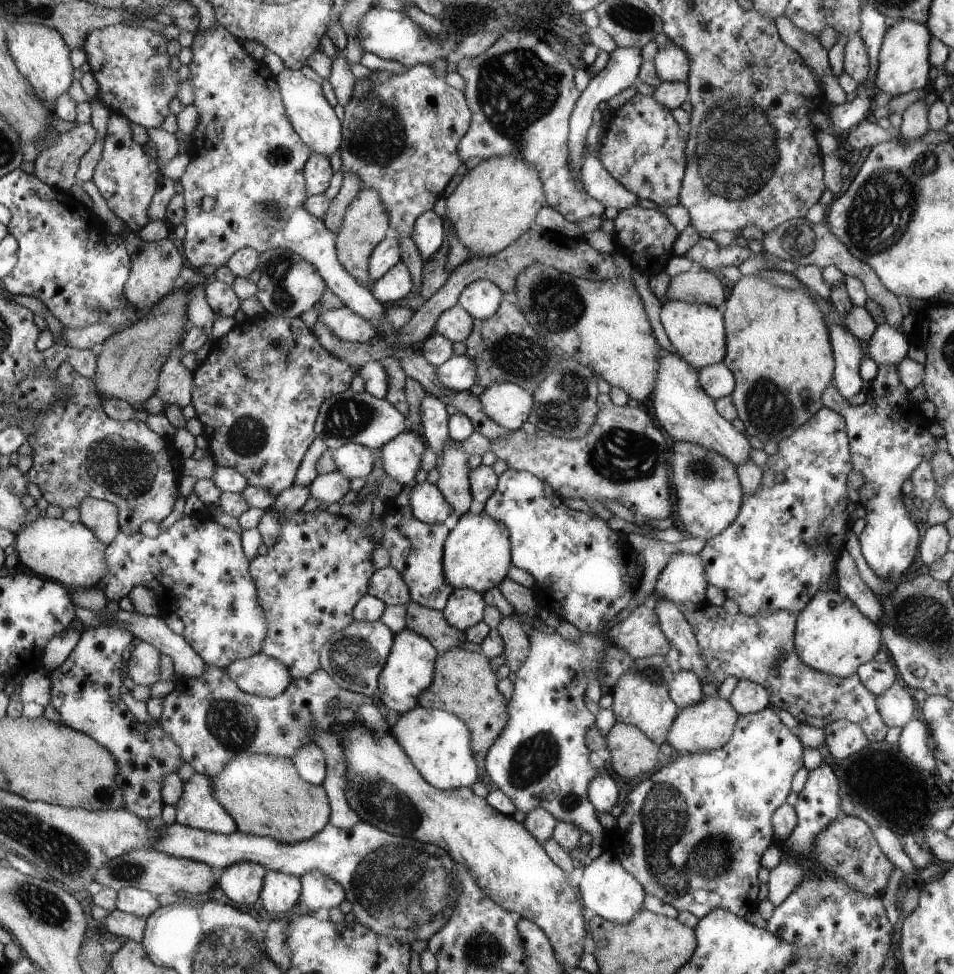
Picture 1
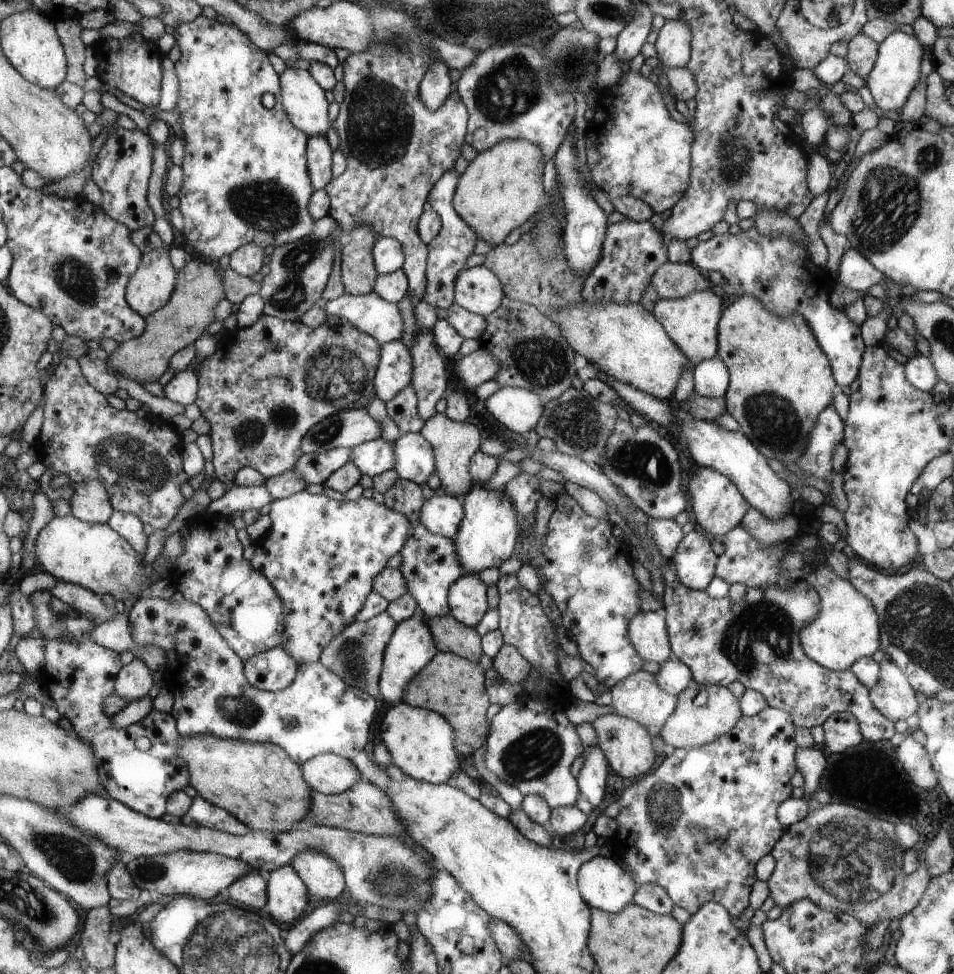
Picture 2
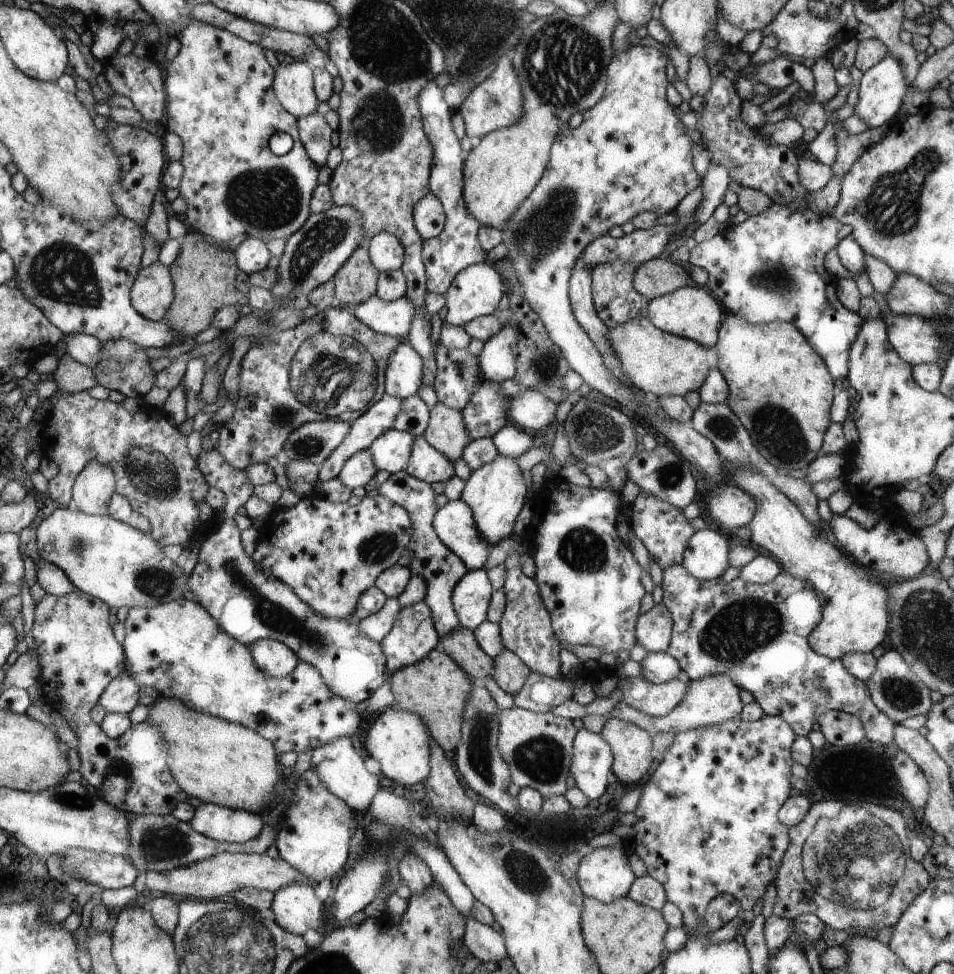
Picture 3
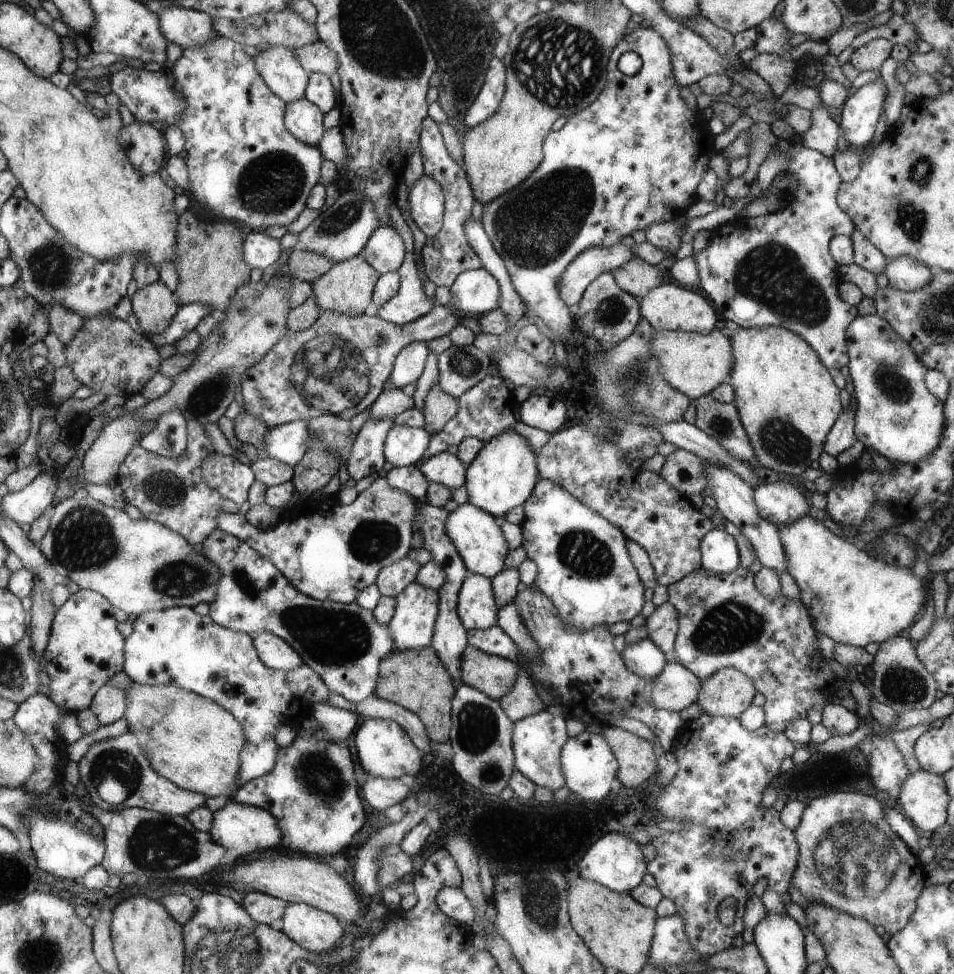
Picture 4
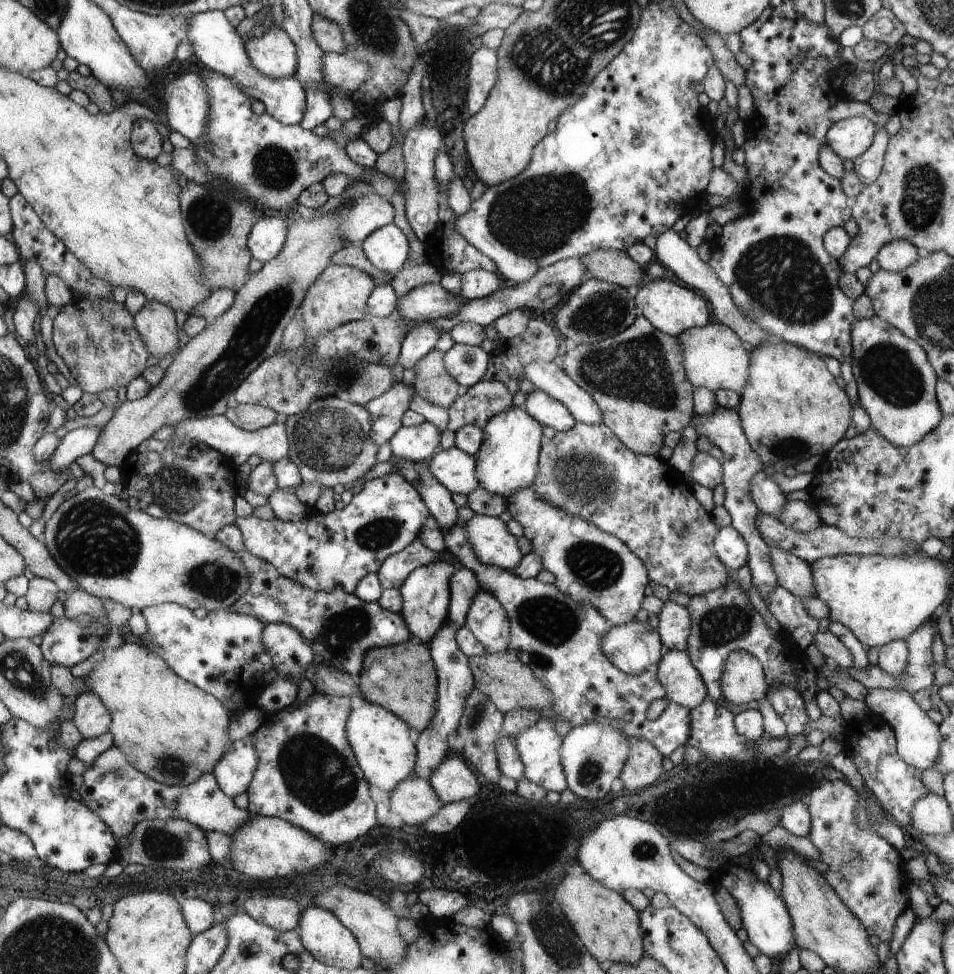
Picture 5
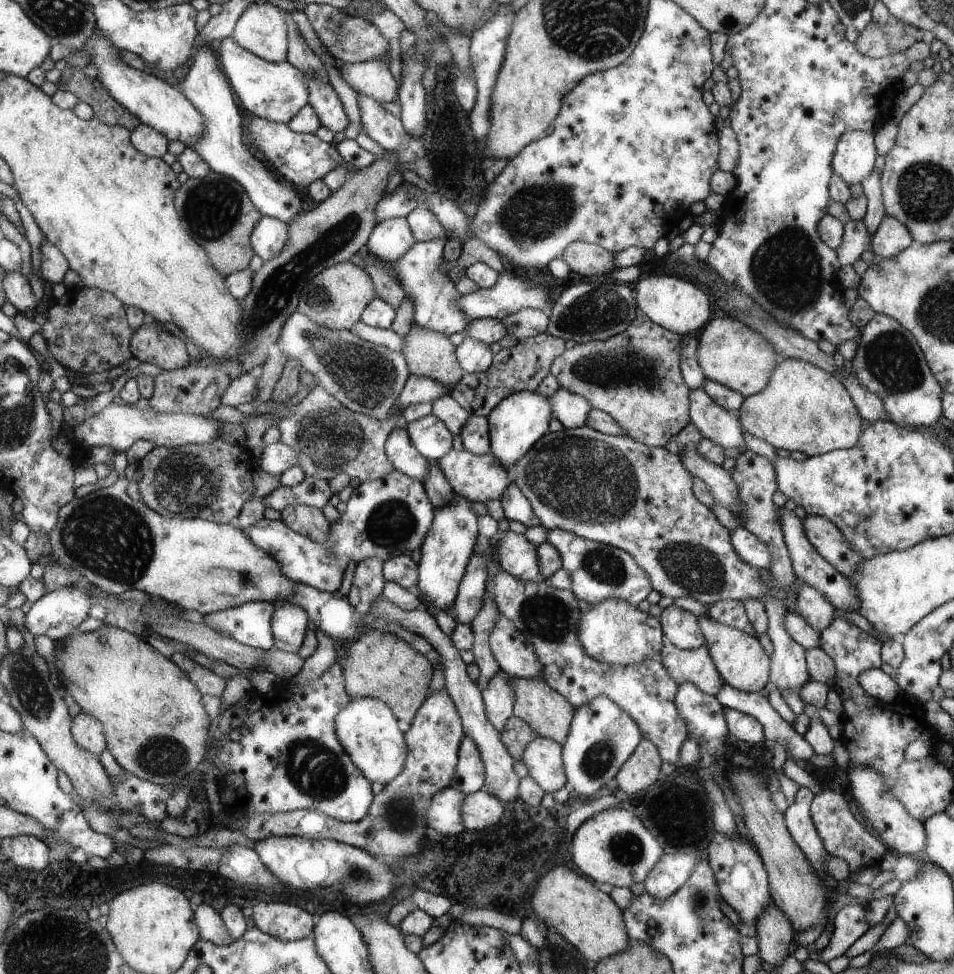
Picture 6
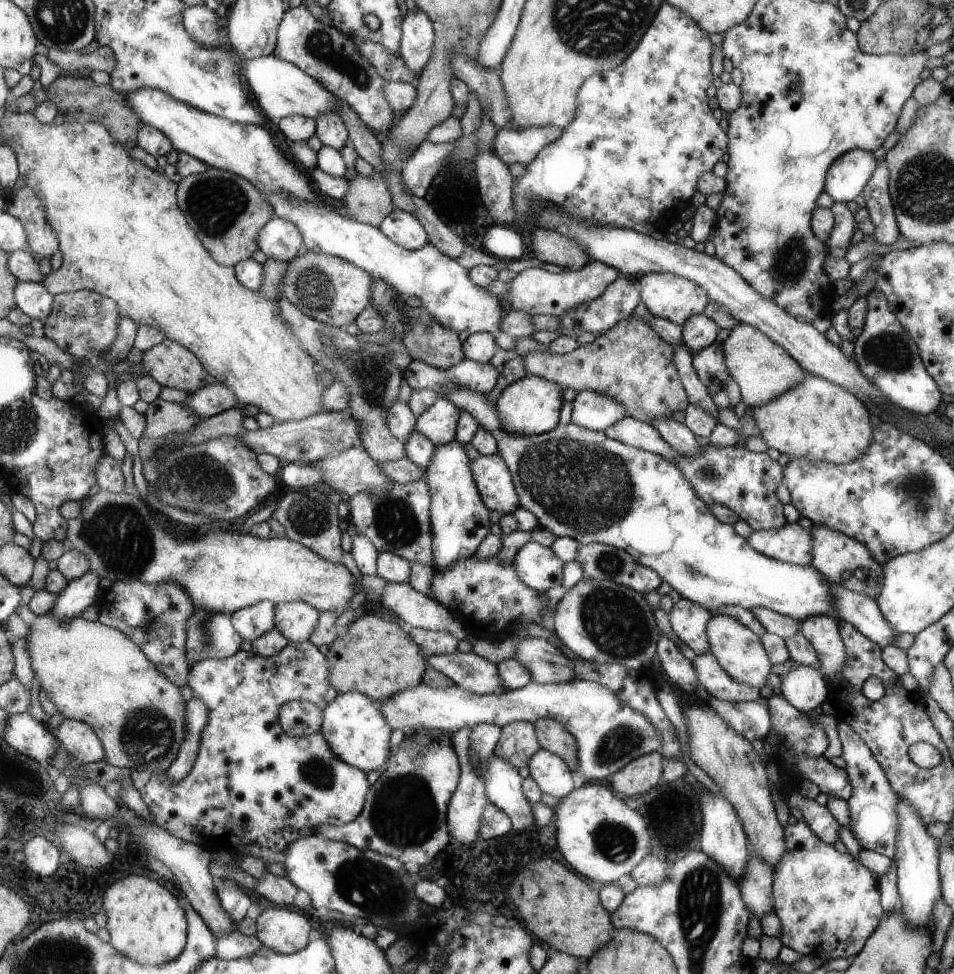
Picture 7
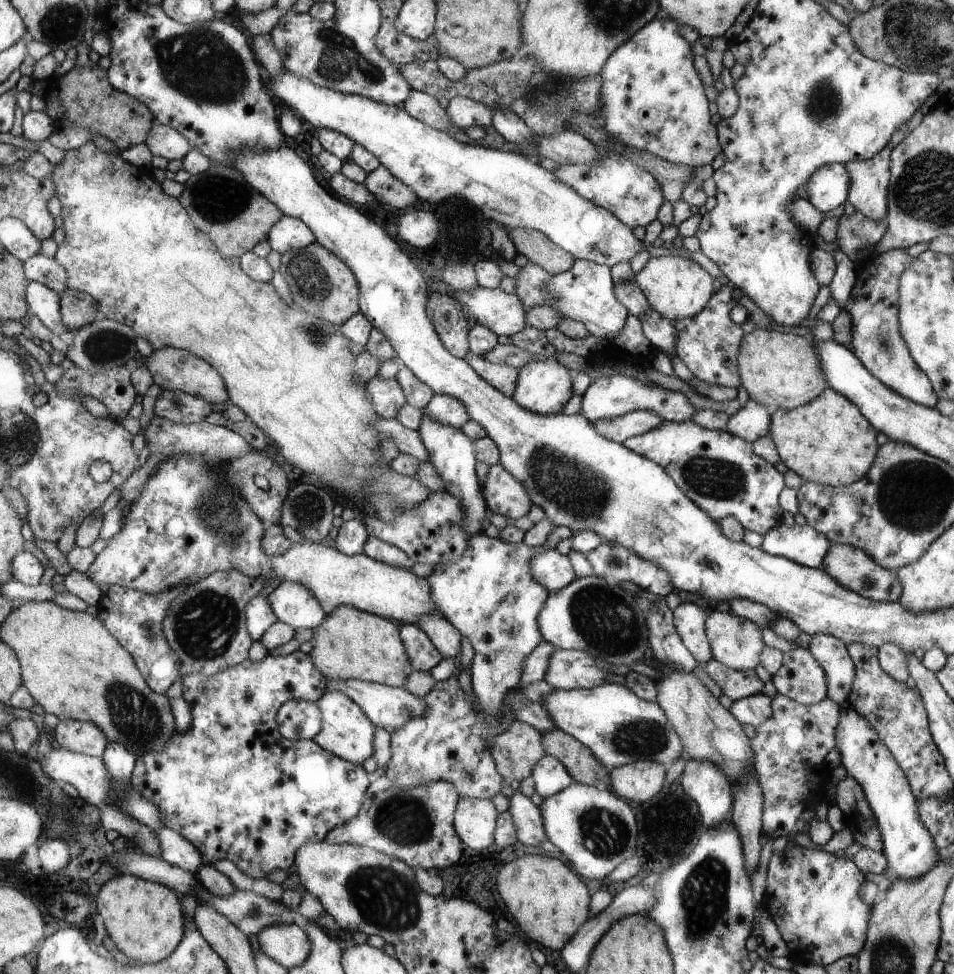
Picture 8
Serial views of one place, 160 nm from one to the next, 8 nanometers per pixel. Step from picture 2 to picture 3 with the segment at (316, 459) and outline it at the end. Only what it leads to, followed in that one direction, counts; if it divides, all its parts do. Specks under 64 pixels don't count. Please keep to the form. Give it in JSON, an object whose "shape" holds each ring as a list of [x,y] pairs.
{"shape":[[[384,396],[372,406],[369,406],[360,418],[351,423],[347,437],[332,451],[332,454],[319,465],[319,480],[336,478],[344,463],[355,453],[369,448],[384,431],[393,428],[393,422],[400,414],[402,399]]]}

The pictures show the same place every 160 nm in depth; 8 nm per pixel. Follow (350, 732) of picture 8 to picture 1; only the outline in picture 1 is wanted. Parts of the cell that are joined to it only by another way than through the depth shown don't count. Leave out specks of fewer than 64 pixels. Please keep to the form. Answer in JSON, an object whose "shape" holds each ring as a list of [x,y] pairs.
{"shape":[[[420,704],[409,713],[400,714],[389,730],[402,750],[412,760],[426,782],[442,791],[470,788],[478,782],[478,768],[472,758],[473,732],[469,724],[457,715],[441,709],[430,709]]]}

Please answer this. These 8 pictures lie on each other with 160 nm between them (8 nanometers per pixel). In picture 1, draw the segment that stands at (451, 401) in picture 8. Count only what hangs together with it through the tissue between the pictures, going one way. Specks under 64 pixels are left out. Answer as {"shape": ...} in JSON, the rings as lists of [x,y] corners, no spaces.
{"shape":[[[357,443],[344,444],[336,449],[330,449],[336,462],[336,472],[344,474],[348,480],[368,478],[373,471],[375,458],[373,451]]]}

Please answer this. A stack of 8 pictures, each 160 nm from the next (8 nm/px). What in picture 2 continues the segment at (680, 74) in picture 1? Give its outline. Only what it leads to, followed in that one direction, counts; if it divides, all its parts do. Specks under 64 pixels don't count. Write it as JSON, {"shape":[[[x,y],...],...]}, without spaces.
{"shape":[[[670,20],[659,30],[656,56],[667,69],[686,68],[691,58],[692,32],[686,22]]]}

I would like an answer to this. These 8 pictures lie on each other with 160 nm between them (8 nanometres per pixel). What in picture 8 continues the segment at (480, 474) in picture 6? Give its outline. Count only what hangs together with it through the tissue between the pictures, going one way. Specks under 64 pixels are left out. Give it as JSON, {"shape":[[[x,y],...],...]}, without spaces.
{"shape":[[[499,464],[490,467],[482,491],[489,510],[506,516],[509,522],[525,517],[534,506],[524,483]]]}

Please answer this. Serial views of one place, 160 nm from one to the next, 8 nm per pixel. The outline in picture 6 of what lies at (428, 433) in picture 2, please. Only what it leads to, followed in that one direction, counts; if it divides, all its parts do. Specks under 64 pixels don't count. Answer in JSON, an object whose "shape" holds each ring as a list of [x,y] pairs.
{"shape":[[[413,322],[402,339],[404,348],[401,352],[411,374],[433,378],[452,388],[466,375],[456,360],[457,348],[452,348],[448,335],[419,327]]]}

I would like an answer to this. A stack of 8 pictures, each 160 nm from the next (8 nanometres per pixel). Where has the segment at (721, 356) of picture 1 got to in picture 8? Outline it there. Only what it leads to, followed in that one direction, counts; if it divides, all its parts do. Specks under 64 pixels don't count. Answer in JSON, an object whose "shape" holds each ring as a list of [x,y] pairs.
{"shape":[[[668,254],[650,258],[646,266],[635,275],[635,284],[642,290],[650,307],[673,323],[676,320],[696,317],[706,308],[714,292],[714,279],[698,262],[682,258],[678,254]]]}

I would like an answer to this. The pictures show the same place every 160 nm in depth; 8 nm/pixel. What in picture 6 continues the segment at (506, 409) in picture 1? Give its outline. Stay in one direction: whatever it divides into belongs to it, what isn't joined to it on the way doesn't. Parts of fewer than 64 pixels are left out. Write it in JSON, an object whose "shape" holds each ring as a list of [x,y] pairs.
{"shape":[[[561,387],[556,394],[548,398],[552,406],[553,418],[557,418],[564,429],[583,427],[590,420],[593,405],[589,399],[572,394]]]}

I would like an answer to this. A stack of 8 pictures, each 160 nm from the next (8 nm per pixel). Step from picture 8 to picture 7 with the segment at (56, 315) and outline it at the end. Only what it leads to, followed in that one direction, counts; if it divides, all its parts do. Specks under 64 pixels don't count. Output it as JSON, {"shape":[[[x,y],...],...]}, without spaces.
{"shape":[[[20,281],[17,288],[18,308],[30,316],[38,318],[43,323],[53,312],[53,302],[56,300],[44,285],[32,281]]]}

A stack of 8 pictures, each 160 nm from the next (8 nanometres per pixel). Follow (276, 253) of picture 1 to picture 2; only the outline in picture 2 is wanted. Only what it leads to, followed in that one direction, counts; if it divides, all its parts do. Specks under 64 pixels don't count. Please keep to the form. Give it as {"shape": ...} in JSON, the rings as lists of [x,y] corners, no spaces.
{"shape":[[[329,215],[316,222],[317,229],[314,230],[314,234],[273,248],[267,258],[270,272],[260,282],[260,290],[258,290],[265,302],[264,315],[284,321],[299,321],[300,316],[322,298],[336,258],[336,252],[334,252],[336,248],[330,232],[336,230],[337,223]]]}

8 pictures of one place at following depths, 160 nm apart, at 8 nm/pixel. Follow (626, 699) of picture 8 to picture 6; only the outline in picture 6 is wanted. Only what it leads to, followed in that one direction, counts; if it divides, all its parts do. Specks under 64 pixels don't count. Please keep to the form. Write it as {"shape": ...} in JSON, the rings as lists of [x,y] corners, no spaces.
{"shape":[[[605,696],[594,697],[592,701],[588,701],[585,705],[576,707],[569,736],[563,744],[565,773],[568,775],[569,788],[584,796],[590,796],[590,794],[598,792],[606,782],[610,782],[614,776],[617,776],[616,772],[620,772],[624,768],[625,762],[636,752],[637,746],[643,740],[645,738],[641,727],[638,726],[633,717]]]}

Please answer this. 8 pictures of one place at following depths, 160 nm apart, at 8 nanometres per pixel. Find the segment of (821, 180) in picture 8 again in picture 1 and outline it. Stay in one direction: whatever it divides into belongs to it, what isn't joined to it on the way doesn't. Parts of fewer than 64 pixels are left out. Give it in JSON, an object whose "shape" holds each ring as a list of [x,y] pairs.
{"shape":[[[899,19],[886,30],[878,58],[878,72],[873,86],[878,86],[881,92],[888,92],[890,96],[900,96],[912,90],[922,90],[930,82],[929,72],[930,45],[933,42],[932,32],[926,24],[912,20]]]}

